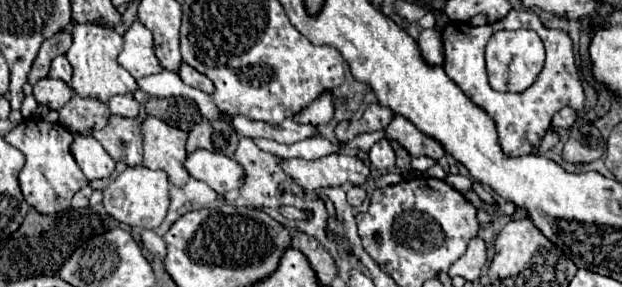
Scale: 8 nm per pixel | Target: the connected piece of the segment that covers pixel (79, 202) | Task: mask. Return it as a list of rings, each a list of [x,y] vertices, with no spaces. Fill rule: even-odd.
[[[87,186],[87,188],[81,188],[75,196],[73,196],[73,202],[71,202],[71,206],[73,208],[85,208],[87,204],[89,204],[89,196],[91,196],[91,186]]]

